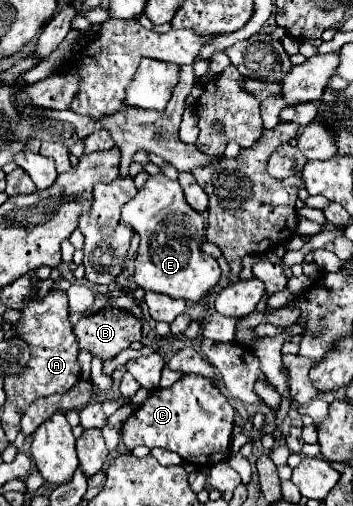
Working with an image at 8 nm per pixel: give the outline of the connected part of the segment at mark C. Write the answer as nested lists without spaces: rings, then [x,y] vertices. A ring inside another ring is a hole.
[[[185,374],[169,388],[157,388],[151,396],[125,420],[123,442],[127,450],[139,444],[149,448],[165,448],[177,452],[185,462],[195,466],[211,466],[225,460],[233,432],[235,410],[219,388],[201,374]]]

